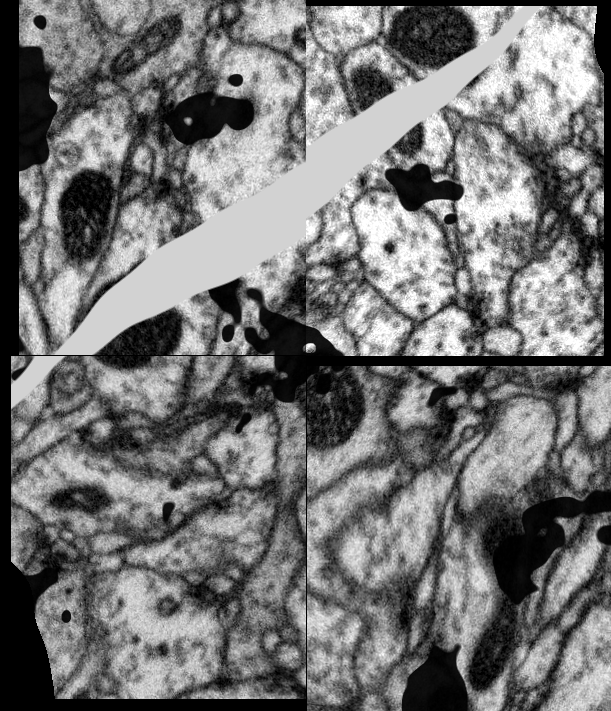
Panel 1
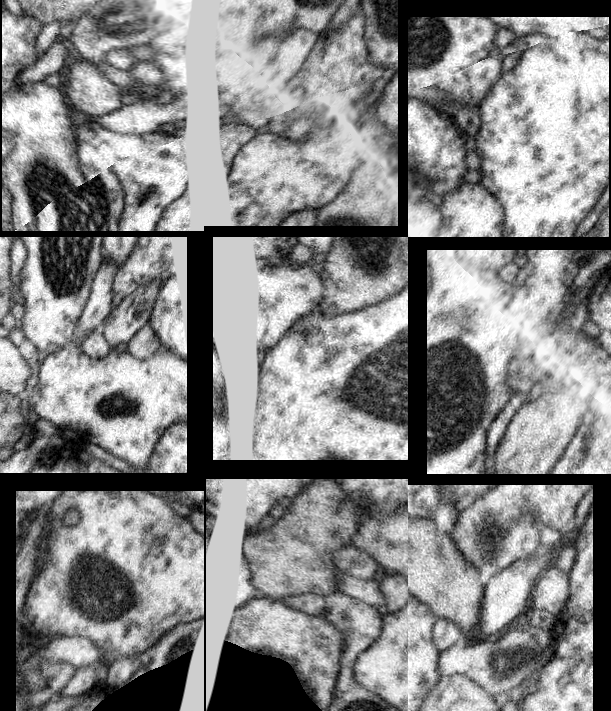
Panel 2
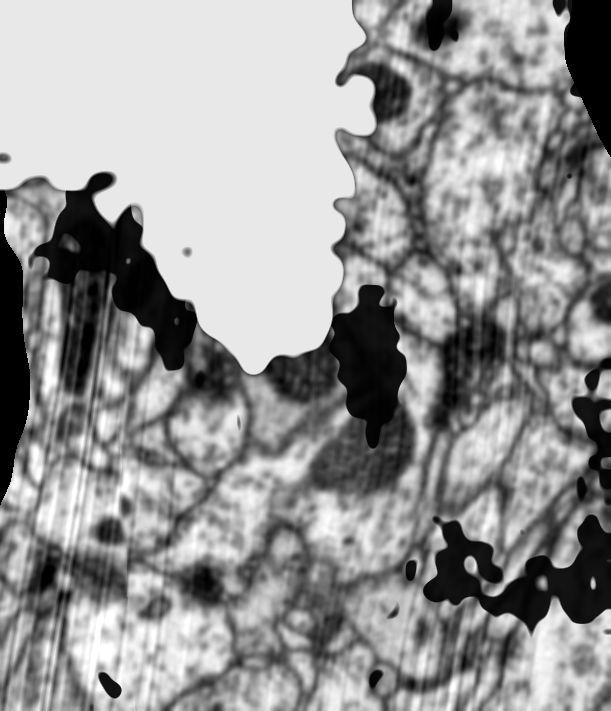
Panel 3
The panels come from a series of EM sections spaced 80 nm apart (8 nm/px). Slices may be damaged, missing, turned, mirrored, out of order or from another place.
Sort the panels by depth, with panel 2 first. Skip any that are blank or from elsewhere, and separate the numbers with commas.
2, 3, 1

